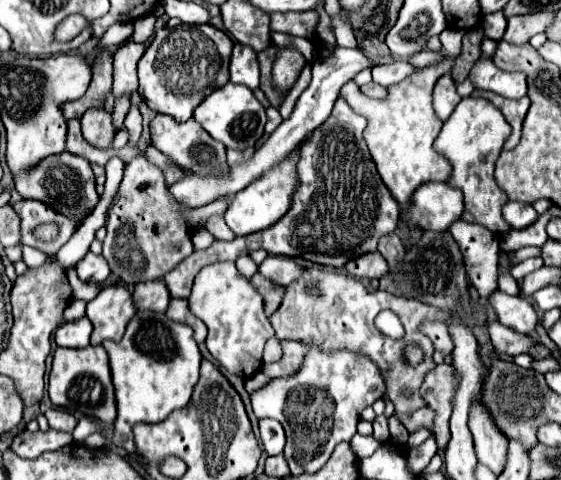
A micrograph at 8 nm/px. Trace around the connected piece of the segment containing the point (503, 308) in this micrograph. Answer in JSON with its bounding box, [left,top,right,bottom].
[490,291,538,335]

